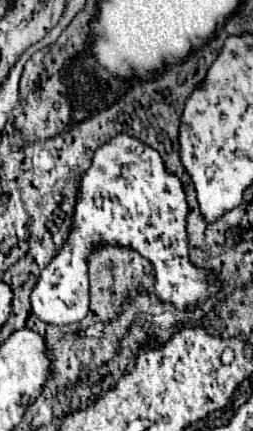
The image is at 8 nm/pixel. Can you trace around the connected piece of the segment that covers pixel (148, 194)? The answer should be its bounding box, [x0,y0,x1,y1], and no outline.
[31,133,219,323]

